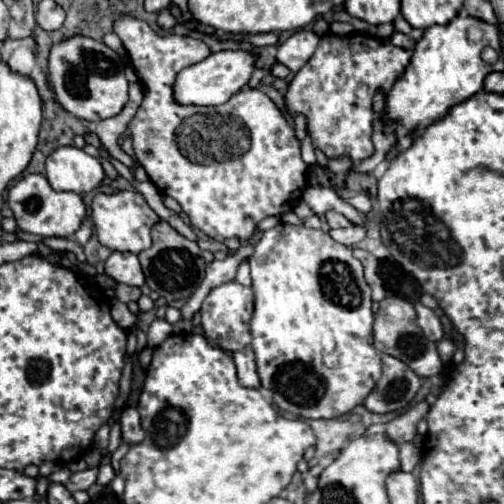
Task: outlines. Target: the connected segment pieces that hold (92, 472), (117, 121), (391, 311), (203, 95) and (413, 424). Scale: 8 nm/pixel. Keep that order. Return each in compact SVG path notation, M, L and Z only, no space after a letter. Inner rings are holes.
M87 469L87 471L79 471L75 475L71 475L71 479L65 483L65 487L69 491L87 491L97 479L97 469Z
M131 83L131 85L129 85L129 101L127 101L127 105L123 107L123 111L117 113L115 117L101 119L101 121L95 123L95 133L97 133L97 137L101 139L101 143L107 147L107 151L109 151L115 159L119 159L121 163L125 163L127 167L133 165L133 159L131 159L129 155L125 155L125 153L115 153L115 143L117 143L119 135L127 129L129 121L135 117L135 113L137 113L137 109L139 109L141 101L143 101L143 95L141 95L141 89L139 89L139 83Z
M395 295L385 297L379 303L379 311L375 313L375 323L373 323L375 343L373 343L373 347L379 353L387 353L391 357L401 359L415 373L419 373L419 377L433 377L443 369L443 363L439 359L439 353L437 353L437 343L429 341L423 335L423 331L421 331L421 327L417 325L415 319L417 319L417 315L415 315L415 309L409 301L405 301L401 297L395 297Z
M221 51L213 53L201 63L195 63L191 67L185 67L179 71L175 83L173 83L173 99L179 105L223 105L229 97L245 89L253 67L255 57L247 51Z
M425 401L413 405L409 411L405 411L403 415L399 415L397 419L387 423L385 435L395 443L395 445L403 445L407 441L413 441L417 435L417 423L427 415L429 405Z

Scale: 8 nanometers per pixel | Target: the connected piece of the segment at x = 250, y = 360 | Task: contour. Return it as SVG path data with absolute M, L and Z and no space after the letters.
M245 347L241 351L233 353L233 361L237 367L237 379L243 387L259 387L259 375L255 369L255 357L251 347Z

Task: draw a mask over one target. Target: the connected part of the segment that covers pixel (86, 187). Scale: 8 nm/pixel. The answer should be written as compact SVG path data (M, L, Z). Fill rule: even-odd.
M59 147L45 161L45 177L55 191L89 193L99 187L105 173L97 157L77 147Z

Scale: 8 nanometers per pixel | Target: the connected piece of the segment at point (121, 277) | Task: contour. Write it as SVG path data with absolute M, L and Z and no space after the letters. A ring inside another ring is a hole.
M113 251L111 257L105 261L105 273L113 277L117 283L125 283L125 285L141 287L145 283L139 259L133 253Z

